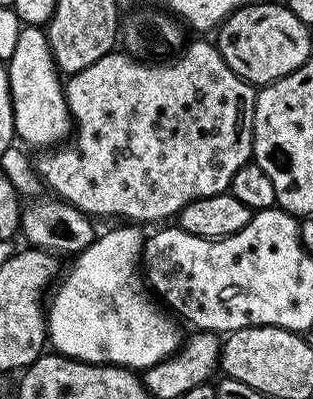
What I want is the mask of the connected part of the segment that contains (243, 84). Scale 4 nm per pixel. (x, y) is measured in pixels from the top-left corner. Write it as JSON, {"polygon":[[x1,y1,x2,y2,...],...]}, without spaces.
{"polygon":[[188,40,186,44,178,50,177,55,179,57,172,56,170,59,172,61,167,61,164,65,150,65,147,59,136,59,132,54,126,51,112,51,107,53,101,59,97,59,97,63,89,63,89,67,85,67,81,71,70,74,65,81,65,92,68,105,68,111,71,113,71,120,73,122,73,136,64,144,62,147,52,148,50,151,40,152,38,155,39,162,36,160,34,162,33,168,39,175,39,180,44,186,47,185,51,188,50,192,54,194,61,201,67,201,73,207,77,207,82,213,87,214,88,217,92,219,100,219,99,217,123,217,124,222,127,223,144,223,143,221,161,221,157,223,163,223,167,220,166,217,171,217,171,219,178,218,180,211,183,210,189,203,193,203,197,199,205,199,209,195,217,195,218,193,226,193,230,190,231,180,233,175,237,175,237,171,241,171,241,167,248,164,252,160,253,154,251,151,251,144,253,143,253,115,255,114,255,94,256,90,253,88,251,82,242,81,239,76,233,71,233,67,229,67,229,63,225,63,225,59,221,55,218,44,212,43,211,45,207,41,191,41]]}

